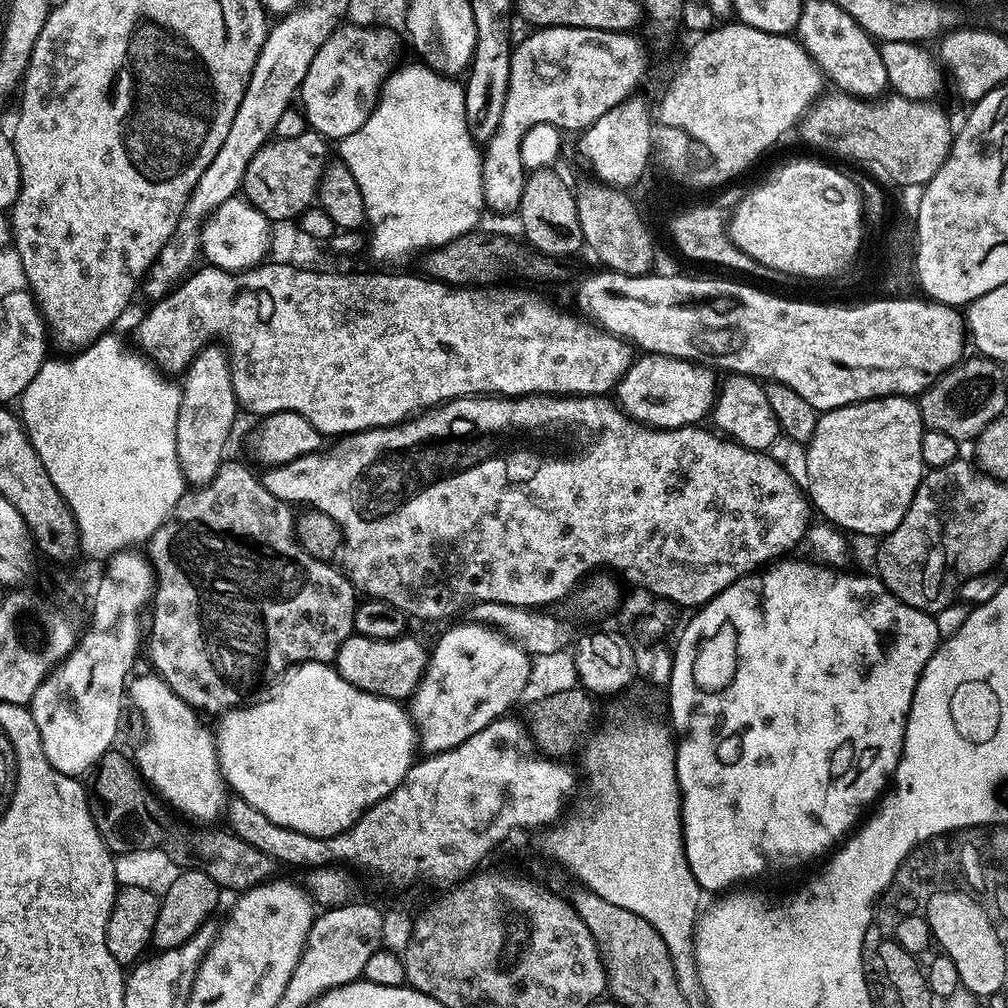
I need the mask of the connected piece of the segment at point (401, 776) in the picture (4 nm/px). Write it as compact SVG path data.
M318 662L293 664L292 667L280 673L275 684L276 689L273 690L272 696L258 701L257 704L248 702L243 706L229 708L221 715L224 717L217 722L216 730L214 729L214 745L216 757L220 763L220 775L223 776L225 785L231 791L233 788L232 792L237 797L244 799L256 810L260 810L270 822L280 827L317 837L336 836L340 832L347 832L359 820L361 814L373 808L380 800L386 799L403 782L413 767L412 750L414 752L417 749L418 741L409 713L405 709L403 712L400 709L403 707L395 700L383 700L381 696L371 696L369 692L358 690L341 678L340 673L332 664L319 664Z

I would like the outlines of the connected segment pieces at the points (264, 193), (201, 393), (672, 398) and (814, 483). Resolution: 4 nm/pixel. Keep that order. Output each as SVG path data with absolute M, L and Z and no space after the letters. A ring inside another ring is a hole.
M308 130L303 136L290 137L288 139L273 139L271 142L263 144L250 158L244 178L242 181L242 196L248 203L257 208L269 222L279 222L282 220L292 220L300 215L302 210L313 207L316 186L319 183L322 171L322 161L324 156L325 137Z
M218 346L200 349L183 373L180 405L176 419L176 453L185 481L205 486L218 474L226 459L224 451L236 424L238 405L225 351Z
M646 354L637 359L618 385L618 402L628 415L651 428L687 428L701 423L718 399L716 376L700 362Z
M880 396L876 400L863 400L857 404L847 404L841 408L829 408L821 411L817 418L817 424L814 426L812 436L807 440L806 449L808 453L804 456L804 472L808 475L808 484L806 483L806 492L810 497L810 504L813 509L821 512L823 519L829 525L833 525L848 534L872 535L877 538L883 538L889 532L894 531L902 522L914 494L918 490L921 480L926 475L924 459L922 458L922 438L926 429L924 419L920 413L920 405L915 399L907 396Z

